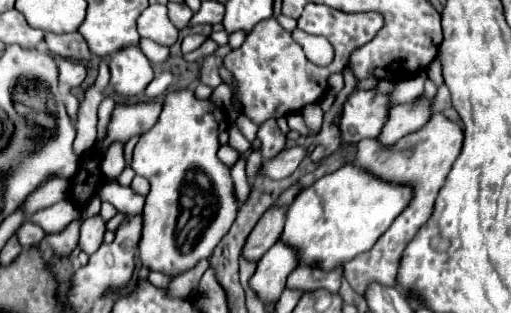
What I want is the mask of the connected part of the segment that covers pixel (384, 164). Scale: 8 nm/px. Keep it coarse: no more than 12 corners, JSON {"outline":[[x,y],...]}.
{"outline":[[440,112],[386,150],[356,144],[360,166],[414,186],[410,206],[344,264],[358,294],[394,286],[398,256],[430,218],[464,136]]}

